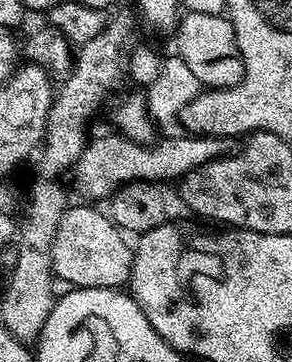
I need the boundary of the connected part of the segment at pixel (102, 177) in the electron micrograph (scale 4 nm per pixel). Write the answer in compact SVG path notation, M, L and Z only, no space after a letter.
M109 132L103 138L91 137L87 141L84 152L73 164L74 186L83 194L83 199L109 199L118 187L129 182L160 182L173 183L185 178L188 172L199 170L217 158L224 158L231 153L232 142L228 138L207 138L205 136L179 136L177 138L159 137L147 144L134 142L123 134Z

